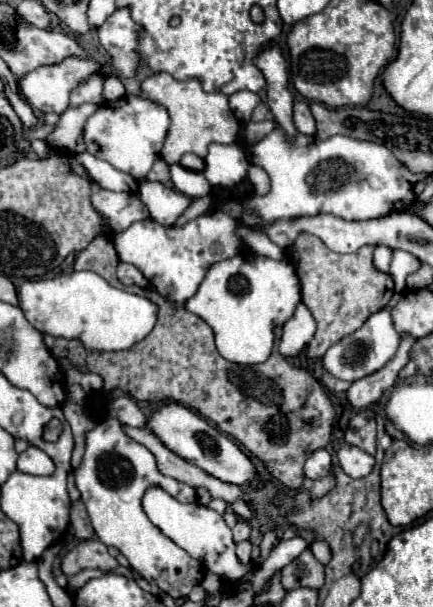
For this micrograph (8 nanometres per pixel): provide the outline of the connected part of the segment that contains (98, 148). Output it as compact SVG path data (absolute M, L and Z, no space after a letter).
M125 95L117 101L103 103L99 111L87 119L85 145L91 155L109 161L115 169L125 171L141 181L151 171L155 159L159 159L167 129L169 113L165 111L165 107L141 97Z

